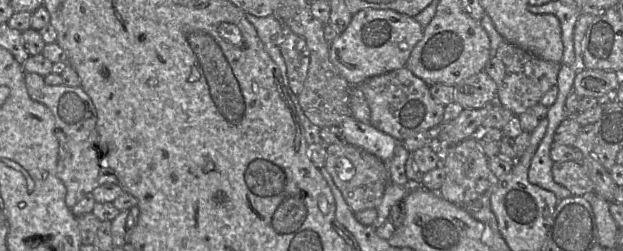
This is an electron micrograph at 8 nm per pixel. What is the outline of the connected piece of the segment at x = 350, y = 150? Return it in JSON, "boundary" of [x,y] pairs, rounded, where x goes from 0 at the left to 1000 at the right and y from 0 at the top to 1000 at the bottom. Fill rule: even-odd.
{"boundary":[[[554,562],[523,578],[523,598],[522,665],[563,837],[571,849],[604,829],[628,717],[623,653],[597,610]]]}

